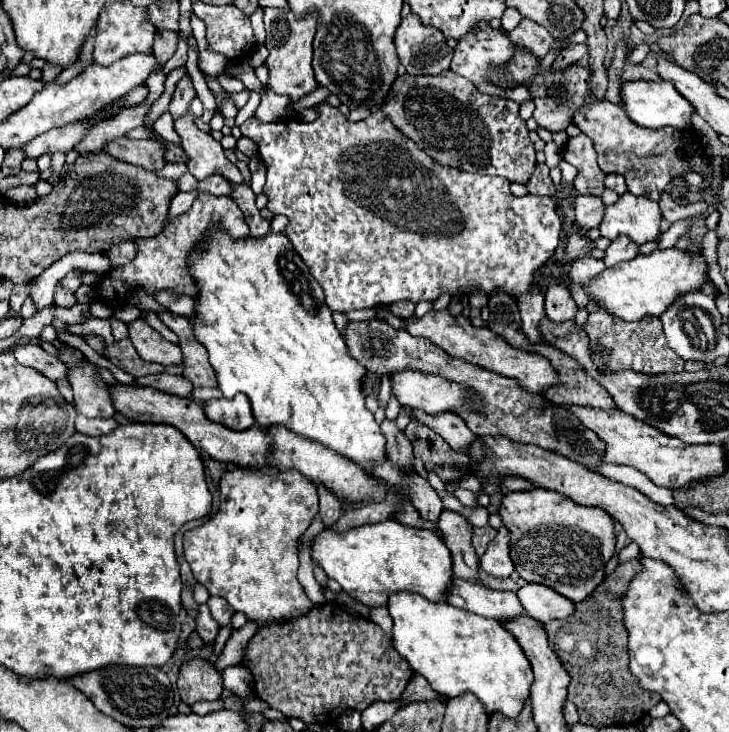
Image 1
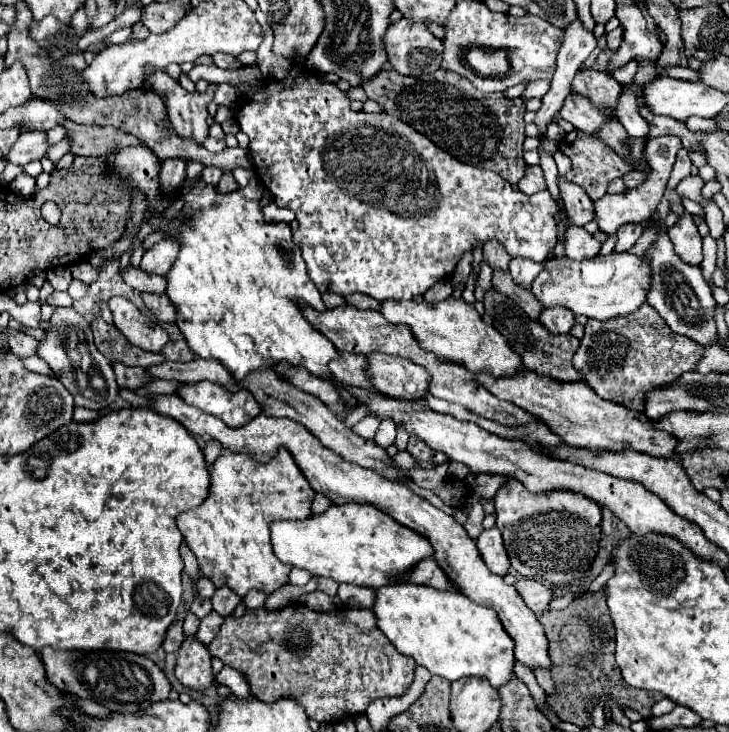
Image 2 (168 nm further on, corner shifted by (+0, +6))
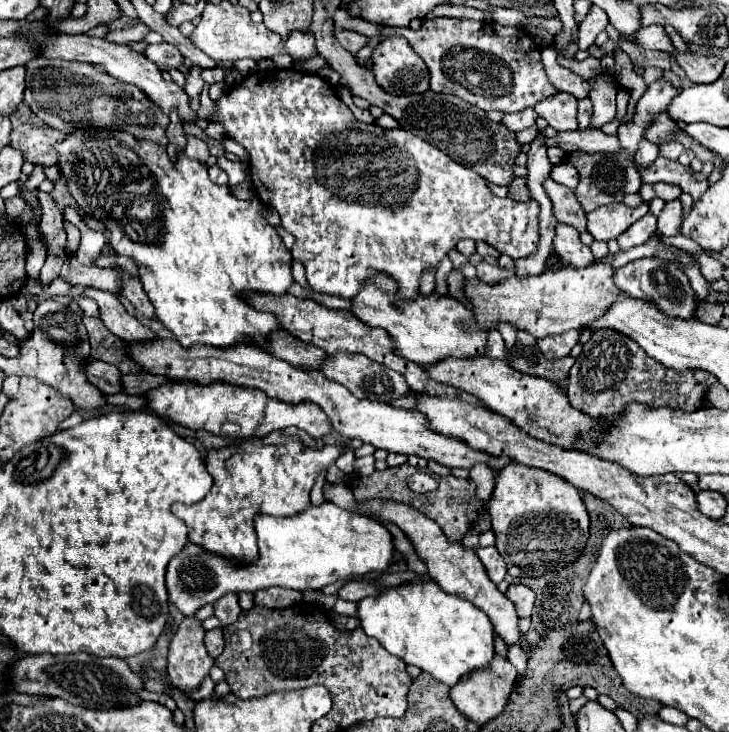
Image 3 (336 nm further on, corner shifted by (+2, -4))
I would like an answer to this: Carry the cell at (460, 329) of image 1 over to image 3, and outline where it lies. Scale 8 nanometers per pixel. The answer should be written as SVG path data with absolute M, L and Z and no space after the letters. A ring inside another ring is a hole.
M376 275L372 283L364 283L356 299L352 299L352 313L370 327L386 329L392 339L396 353L420 367L434 367L446 357L472 359L486 355L488 333L476 325L472 311L468 311L458 299L450 295L428 295L416 297L408 303L396 299L396 283L388 275Z

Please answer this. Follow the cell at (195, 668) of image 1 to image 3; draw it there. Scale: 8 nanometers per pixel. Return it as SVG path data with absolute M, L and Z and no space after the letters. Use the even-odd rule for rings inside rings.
M184 617L168 653L168 677L180 691L196 691L208 677L214 659L204 647L204 629L196 617Z

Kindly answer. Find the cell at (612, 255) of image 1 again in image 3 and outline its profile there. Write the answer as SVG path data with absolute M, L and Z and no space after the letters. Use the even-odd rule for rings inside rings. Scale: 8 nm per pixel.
M650 213L644 215L640 221L636 221L632 227L628 227L620 237L618 237L618 245L622 251L628 251L644 241L650 239L650 235L656 231L656 217L652 217Z

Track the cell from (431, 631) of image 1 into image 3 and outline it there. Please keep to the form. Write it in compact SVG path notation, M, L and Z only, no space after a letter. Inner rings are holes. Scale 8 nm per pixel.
M434 581L428 583L406 583L396 589L388 589L378 597L366 597L358 601L358 619L368 637L378 639L378 643L392 655L400 657L406 665L416 665L424 673L430 673L434 679L446 683L448 687L456 685L462 675L470 671L488 669L494 659L494 627L488 615L476 609L470 601L456 595L444 593Z

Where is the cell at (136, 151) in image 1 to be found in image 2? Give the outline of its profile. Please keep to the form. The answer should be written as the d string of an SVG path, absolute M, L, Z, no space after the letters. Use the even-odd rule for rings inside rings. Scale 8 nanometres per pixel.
M64 121L62 127L66 127L66 137L70 139L70 153L82 155L82 157L104 157L112 151L126 147L126 145L140 145L134 135L122 133L118 129L110 127L92 127L92 125L78 125L72 121Z

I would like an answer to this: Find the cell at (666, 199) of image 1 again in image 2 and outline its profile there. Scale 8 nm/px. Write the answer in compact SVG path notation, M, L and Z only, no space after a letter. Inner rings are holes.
M680 149L678 157L676 157L676 163L674 163L674 169L672 169L672 177L668 181L668 189L674 189L682 177L690 175L690 167L692 167L692 161L690 161L688 151Z

